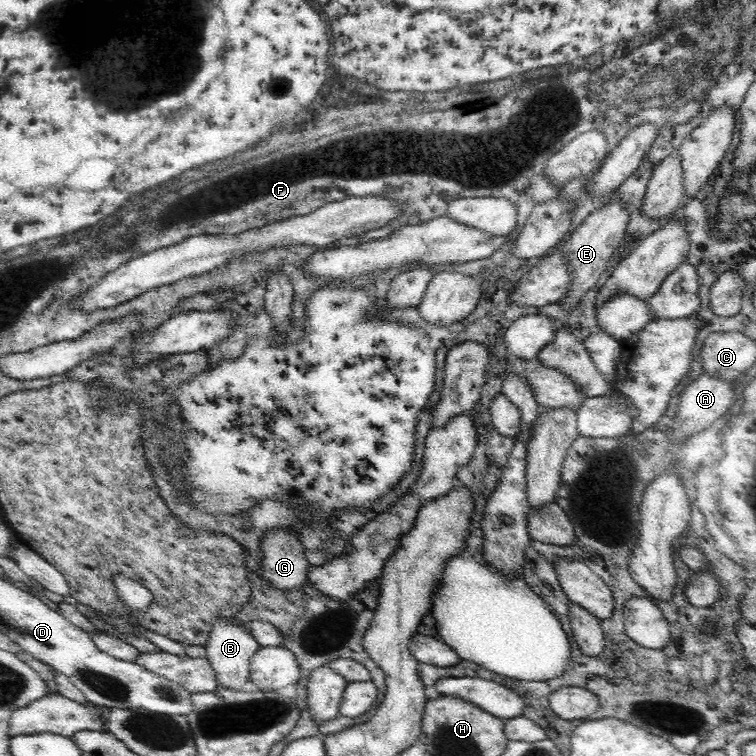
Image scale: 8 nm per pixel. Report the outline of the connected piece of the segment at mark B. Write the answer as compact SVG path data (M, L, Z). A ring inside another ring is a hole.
M222 617L214 622L212 630L210 630L205 649L207 659L216 671L219 686L231 688L231 690L243 690L246 687L246 680L250 677L252 655L260 648L258 641L246 626L246 623L237 622L237 620L233 620L233 617Z

